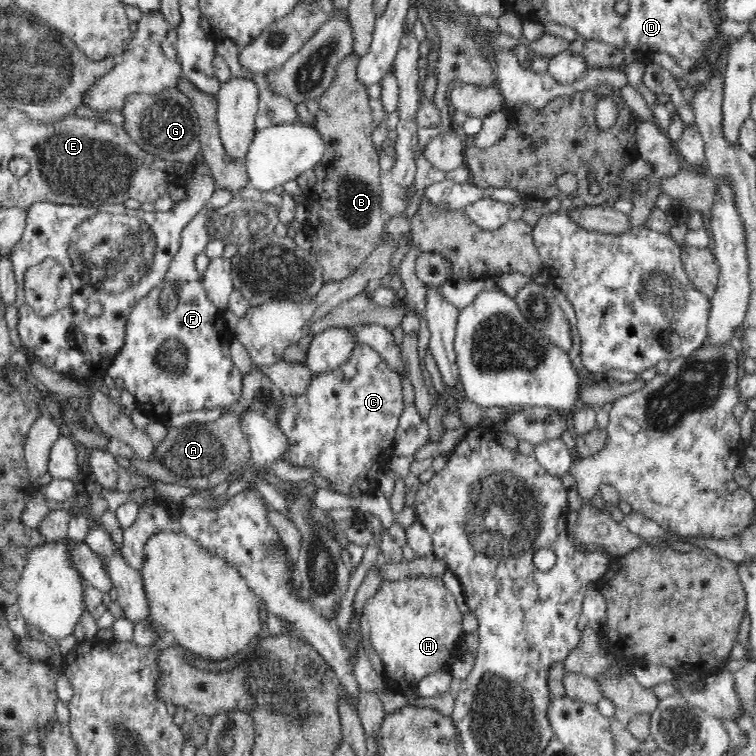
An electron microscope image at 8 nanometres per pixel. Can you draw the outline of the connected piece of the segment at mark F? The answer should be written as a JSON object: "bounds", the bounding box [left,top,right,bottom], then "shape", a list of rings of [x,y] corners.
{"bounds":[106,188,242,424],"shape":[[[216,188],[205,207],[184,227],[179,252],[171,261],[168,275],[158,294],[158,306],[154,306],[156,294],[148,294],[144,306],[142,300],[135,304],[126,324],[124,344],[106,370],[106,374],[113,379],[122,378],[125,390],[134,396],[137,408],[148,421],[167,424],[174,414],[190,410],[219,410],[242,398],[242,373],[231,359],[230,342],[218,334],[216,316],[220,310],[207,298],[195,265],[195,257],[205,252],[210,240],[206,230],[206,215],[202,215],[202,212],[206,212],[206,208],[212,204],[226,204],[227,197],[233,194],[232,191]]]}

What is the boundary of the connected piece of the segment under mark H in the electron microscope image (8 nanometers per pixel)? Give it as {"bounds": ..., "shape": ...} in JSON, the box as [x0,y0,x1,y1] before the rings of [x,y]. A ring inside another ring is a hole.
{"bounds":[363,576,464,692],"shape":[[[409,576],[406,580],[379,582],[378,592],[371,597],[363,608],[363,614],[370,624],[370,646],[378,654],[384,666],[384,678],[388,682],[403,684],[388,686],[402,692],[416,686],[424,676],[442,671],[442,666],[450,666],[459,660],[460,644],[464,638],[462,613],[456,606],[456,599],[450,593],[440,576]]]}

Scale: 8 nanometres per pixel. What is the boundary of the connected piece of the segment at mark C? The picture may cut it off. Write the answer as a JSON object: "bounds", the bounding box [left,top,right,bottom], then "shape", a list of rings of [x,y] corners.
{"bounds":[275,343,405,496],"shape":[[[362,343],[351,350],[350,356],[338,368],[310,376],[311,384],[304,394],[283,396],[284,405],[275,423],[285,436],[285,444],[290,440],[290,452],[286,458],[298,466],[314,466],[318,474],[330,480],[340,494],[362,496],[370,492],[358,492],[358,488],[379,488],[376,474],[380,466],[380,454],[392,446],[398,418],[405,405],[400,379],[399,374],[389,367],[377,349]]]}

